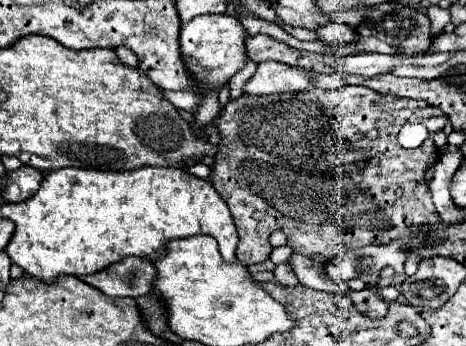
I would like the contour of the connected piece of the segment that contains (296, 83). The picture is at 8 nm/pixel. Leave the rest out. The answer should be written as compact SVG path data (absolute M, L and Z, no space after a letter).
M261 62L257 72L247 80L245 92L257 96L285 94L285 92L307 92L311 90L311 72L295 66L283 66L283 62Z

